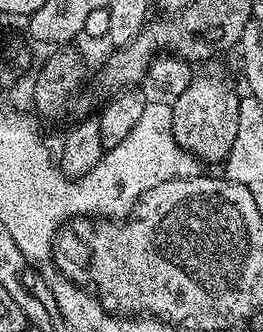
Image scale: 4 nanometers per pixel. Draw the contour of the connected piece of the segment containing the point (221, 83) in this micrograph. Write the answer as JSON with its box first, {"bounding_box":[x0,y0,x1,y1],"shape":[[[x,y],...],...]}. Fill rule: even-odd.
{"bounding_box":[173,71,240,165],"shape":[[[200,71],[193,73],[191,84],[182,94],[173,97],[174,137],[181,148],[193,152],[203,165],[221,165],[232,150],[232,142],[236,142],[236,130],[240,126],[240,97],[224,73]]]}

